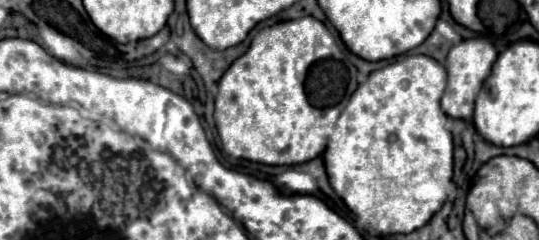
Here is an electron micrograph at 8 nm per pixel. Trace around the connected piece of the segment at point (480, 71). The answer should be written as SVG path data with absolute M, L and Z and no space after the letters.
M475 37L475 39L465 39L459 45L451 47L449 55L447 55L447 89L445 95L441 99L441 109L449 115L449 117L457 117L457 119L465 119L471 121L471 113L473 113L473 103L475 97L483 85L483 81L487 79L487 73L491 73L491 65L495 63L497 51L493 47L493 43L489 43L483 37Z

